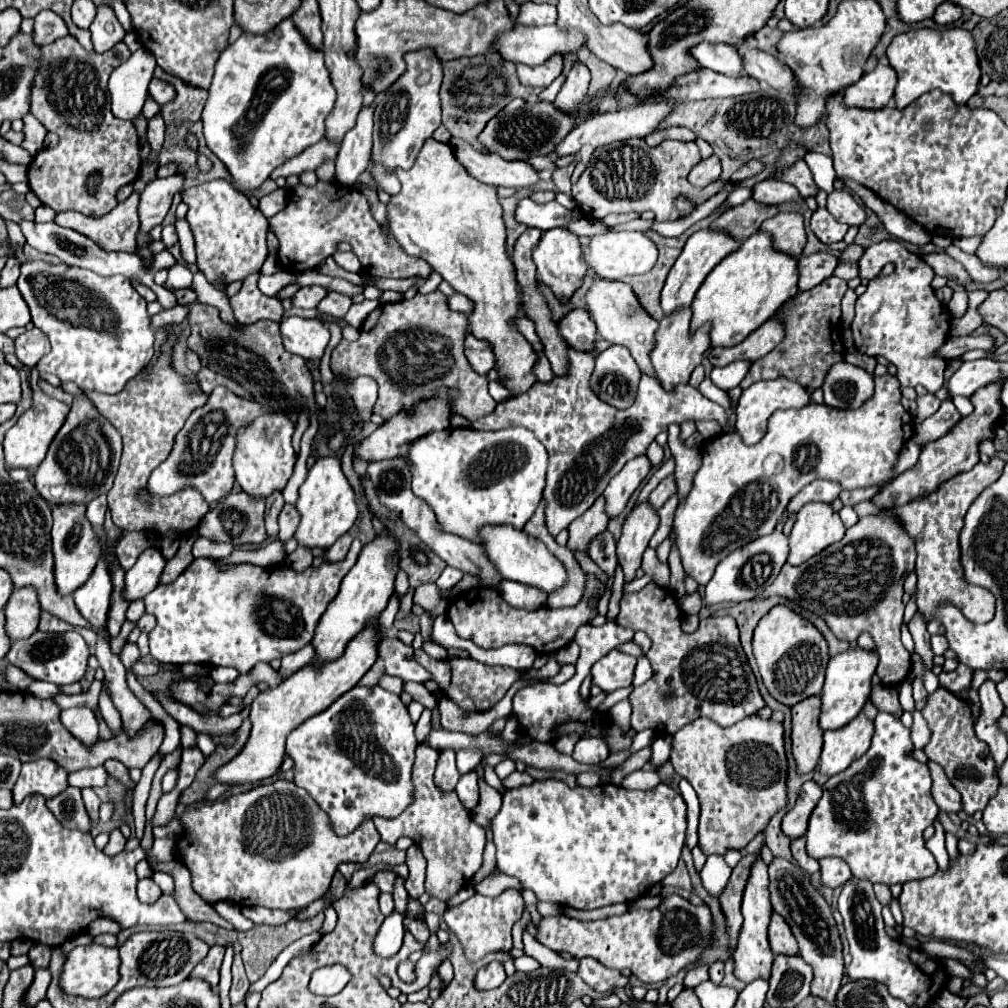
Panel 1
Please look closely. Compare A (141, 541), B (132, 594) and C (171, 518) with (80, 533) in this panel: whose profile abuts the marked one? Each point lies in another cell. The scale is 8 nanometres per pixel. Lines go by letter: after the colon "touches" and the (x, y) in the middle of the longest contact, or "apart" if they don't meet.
A: apart
B: apart
C: apart

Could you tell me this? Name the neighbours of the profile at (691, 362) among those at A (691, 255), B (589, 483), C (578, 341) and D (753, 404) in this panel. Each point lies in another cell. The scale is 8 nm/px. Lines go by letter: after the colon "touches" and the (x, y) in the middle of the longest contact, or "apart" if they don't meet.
A: touches (676, 309)
B: touches (664, 386)
C: apart
D: apart

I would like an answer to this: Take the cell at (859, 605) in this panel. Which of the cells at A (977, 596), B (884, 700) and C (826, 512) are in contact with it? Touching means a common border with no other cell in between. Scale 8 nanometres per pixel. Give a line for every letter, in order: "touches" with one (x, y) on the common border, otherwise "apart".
A: touches (901, 527)
B: touches (888, 685)
C: touches (817, 553)

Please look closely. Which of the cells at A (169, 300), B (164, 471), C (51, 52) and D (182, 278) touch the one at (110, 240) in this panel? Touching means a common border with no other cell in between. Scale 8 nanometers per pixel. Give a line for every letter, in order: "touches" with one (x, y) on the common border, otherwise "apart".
A: touches (91, 239)
B: apart
C: touches (86, 215)
D: apart

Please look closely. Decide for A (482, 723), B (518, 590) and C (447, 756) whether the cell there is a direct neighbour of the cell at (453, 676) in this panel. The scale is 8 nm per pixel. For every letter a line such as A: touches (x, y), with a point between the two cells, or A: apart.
A: touches (477, 711)
B: apart
C: apart

